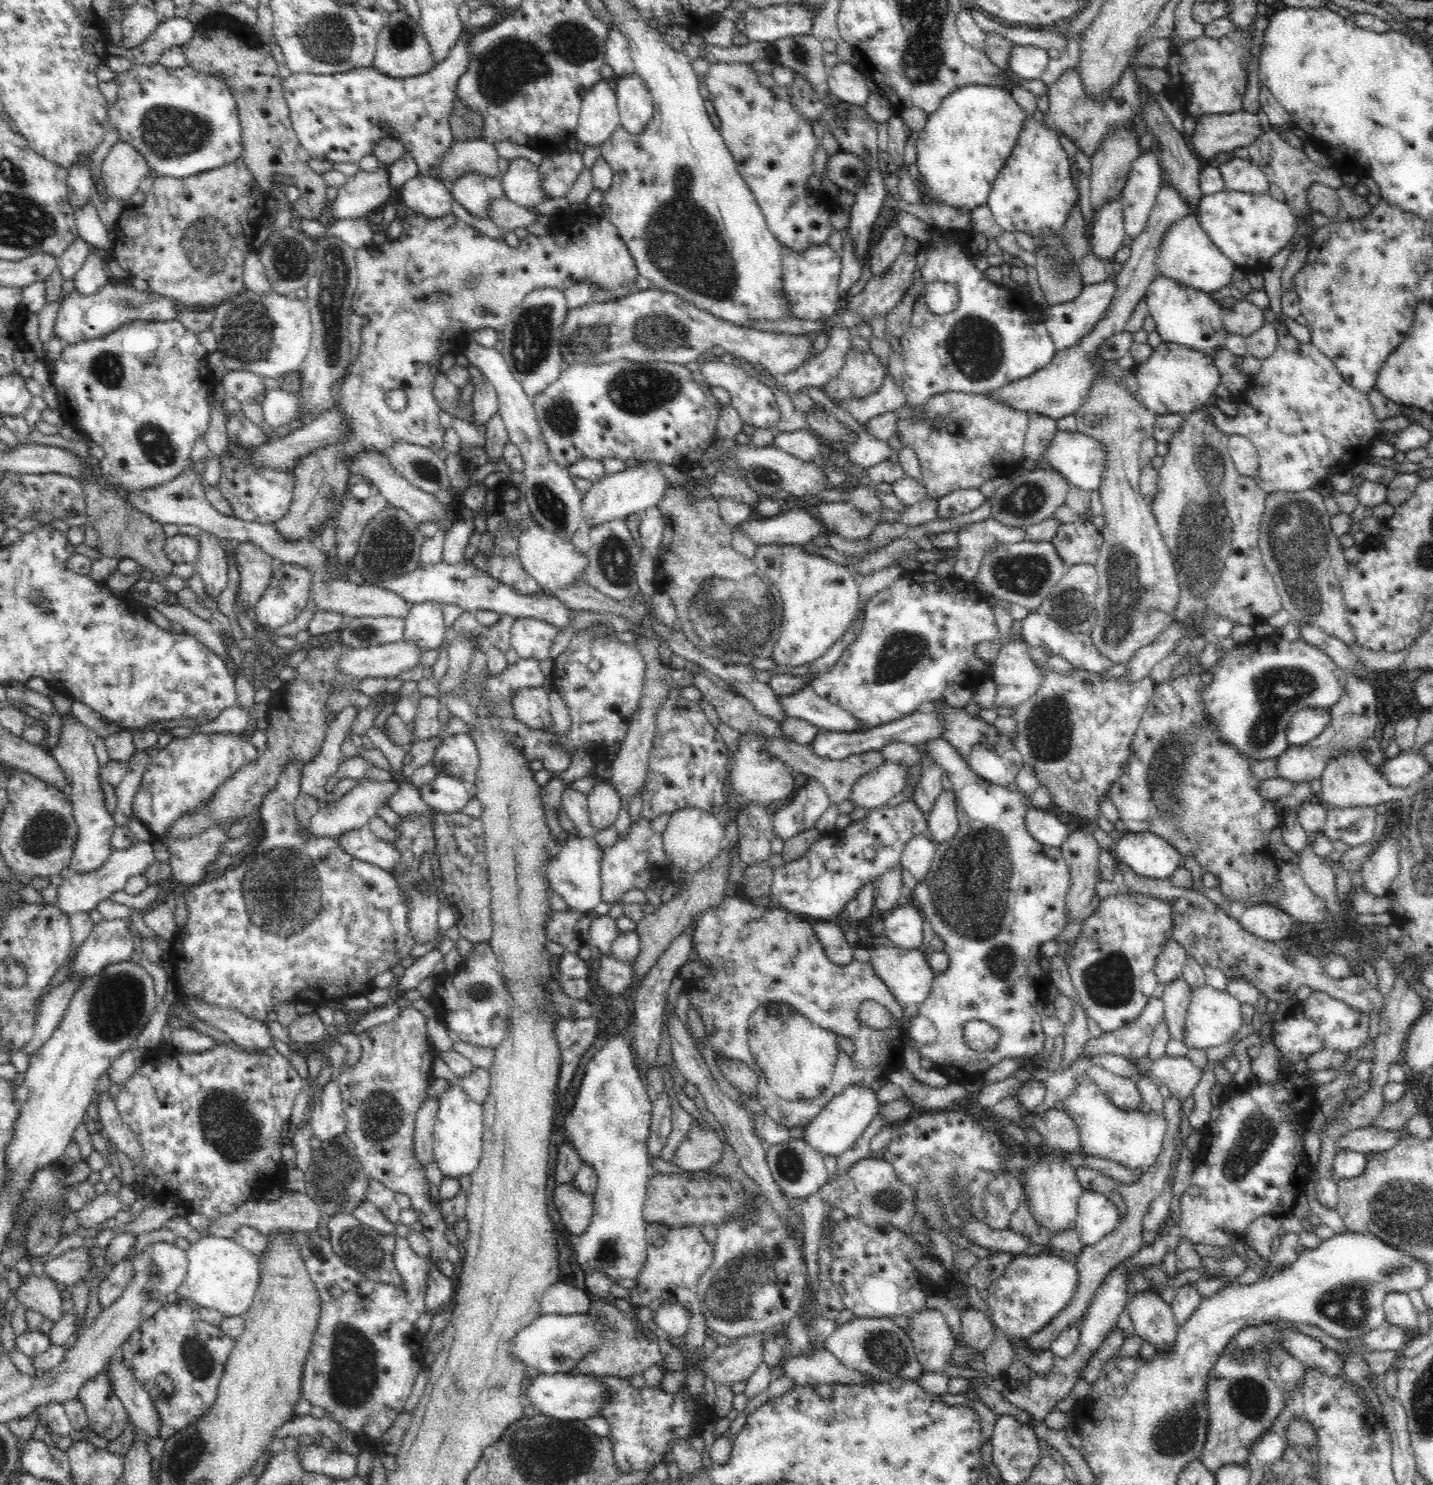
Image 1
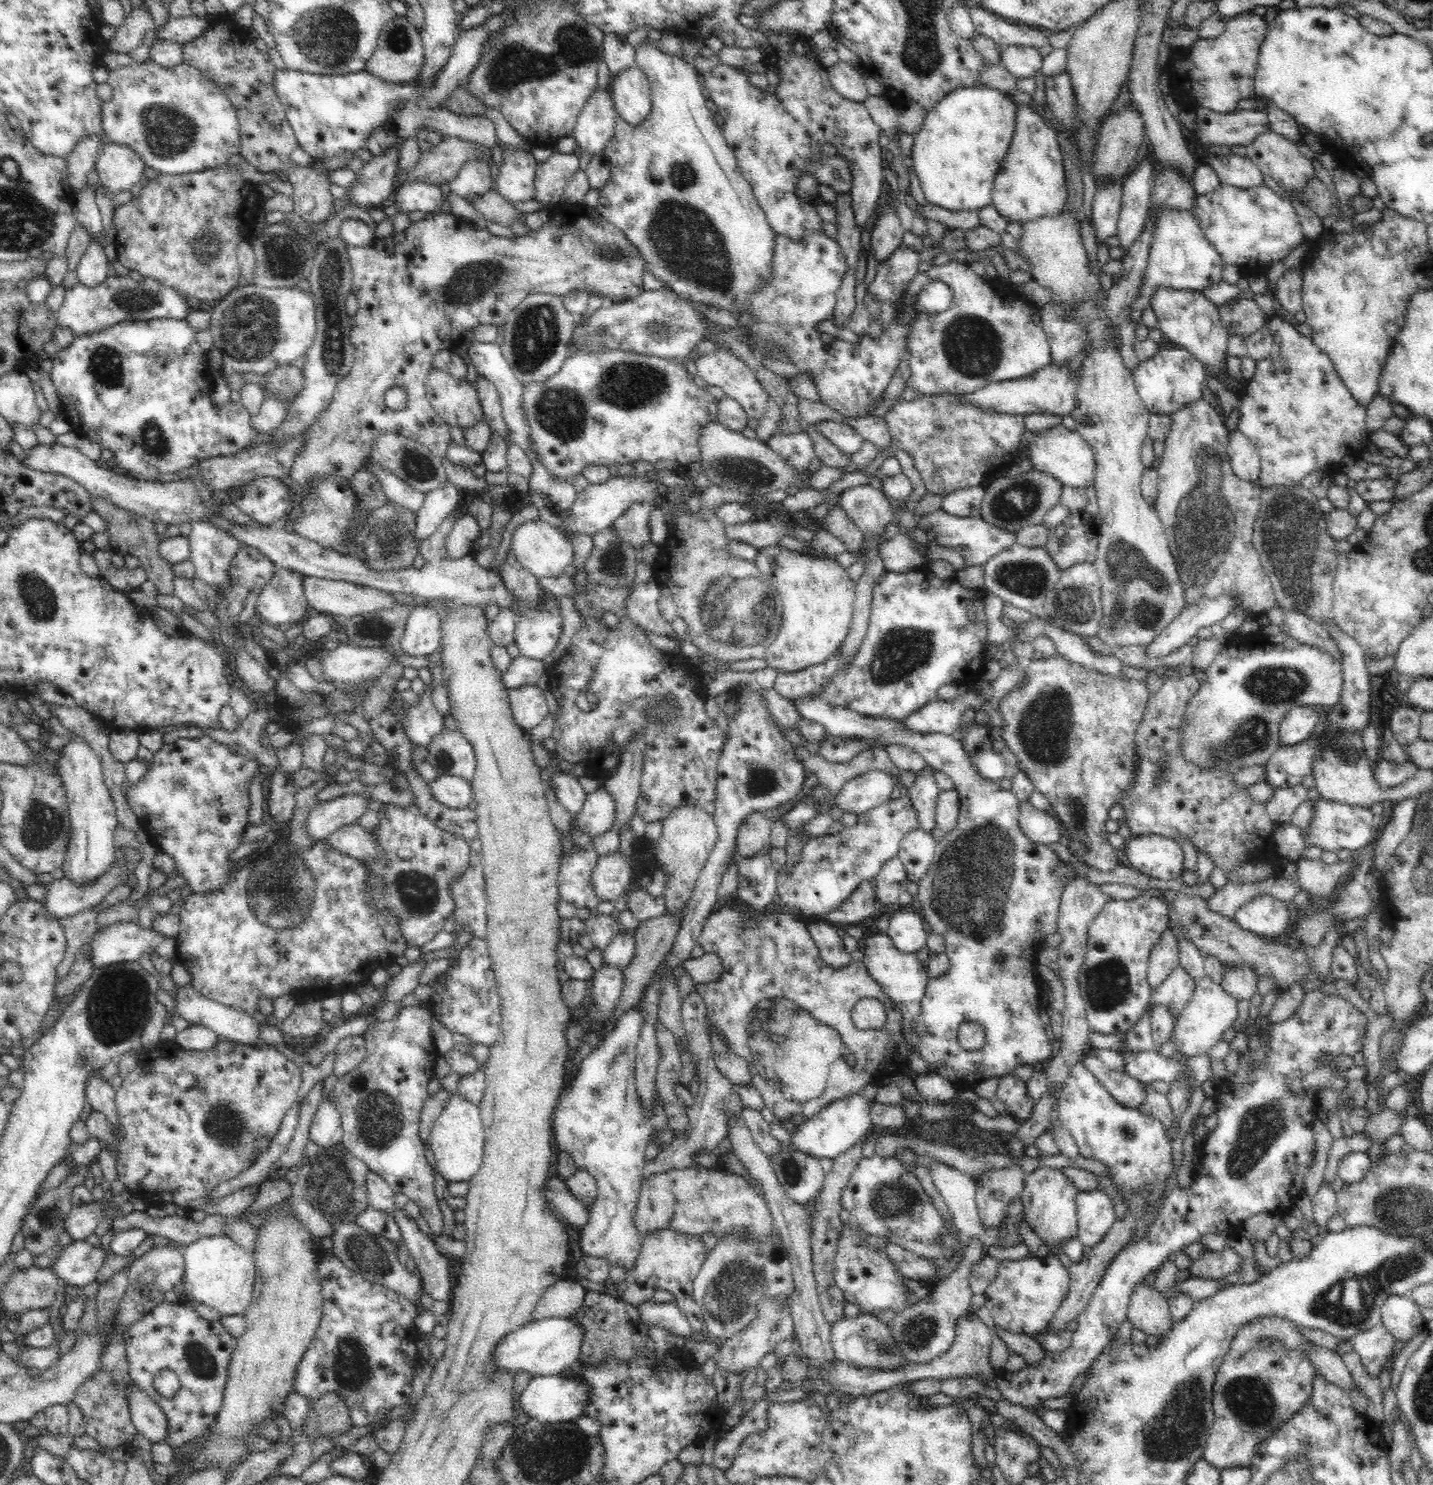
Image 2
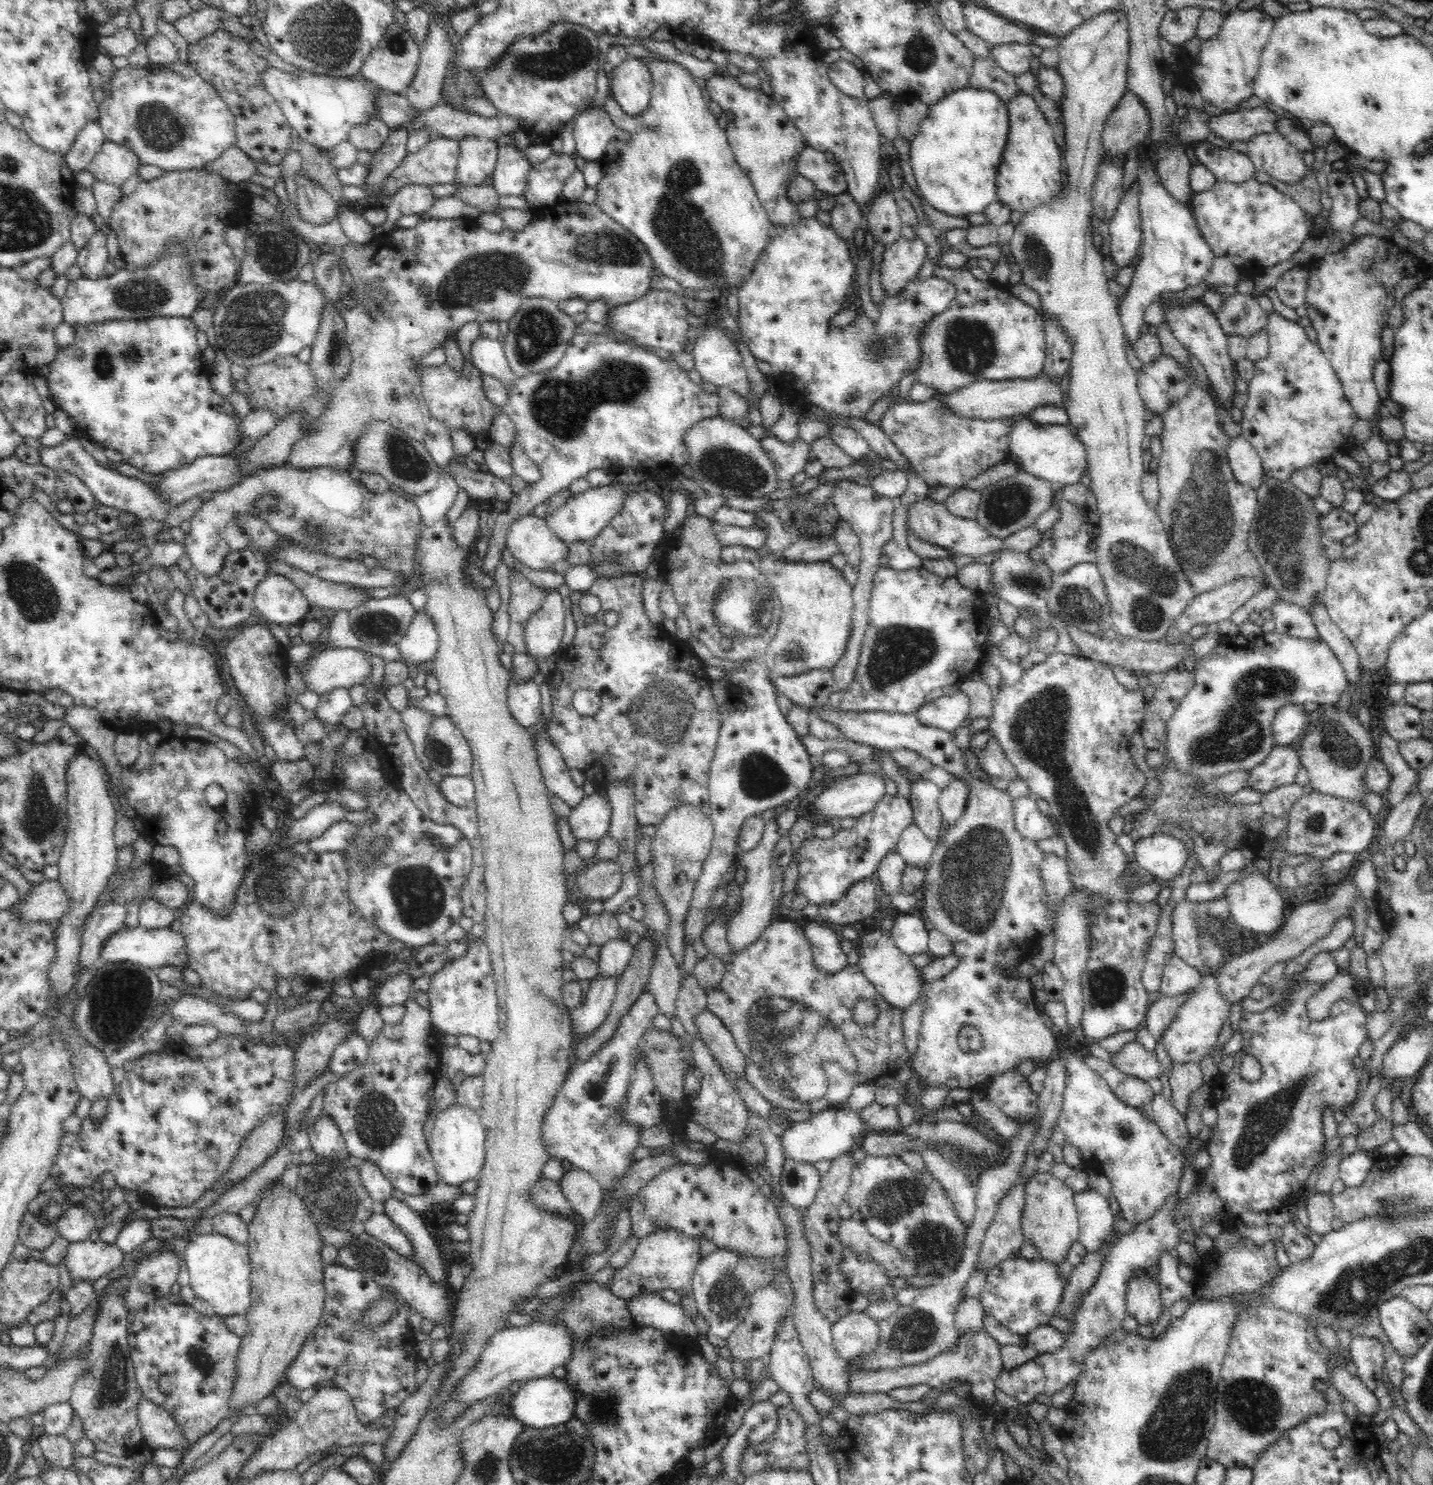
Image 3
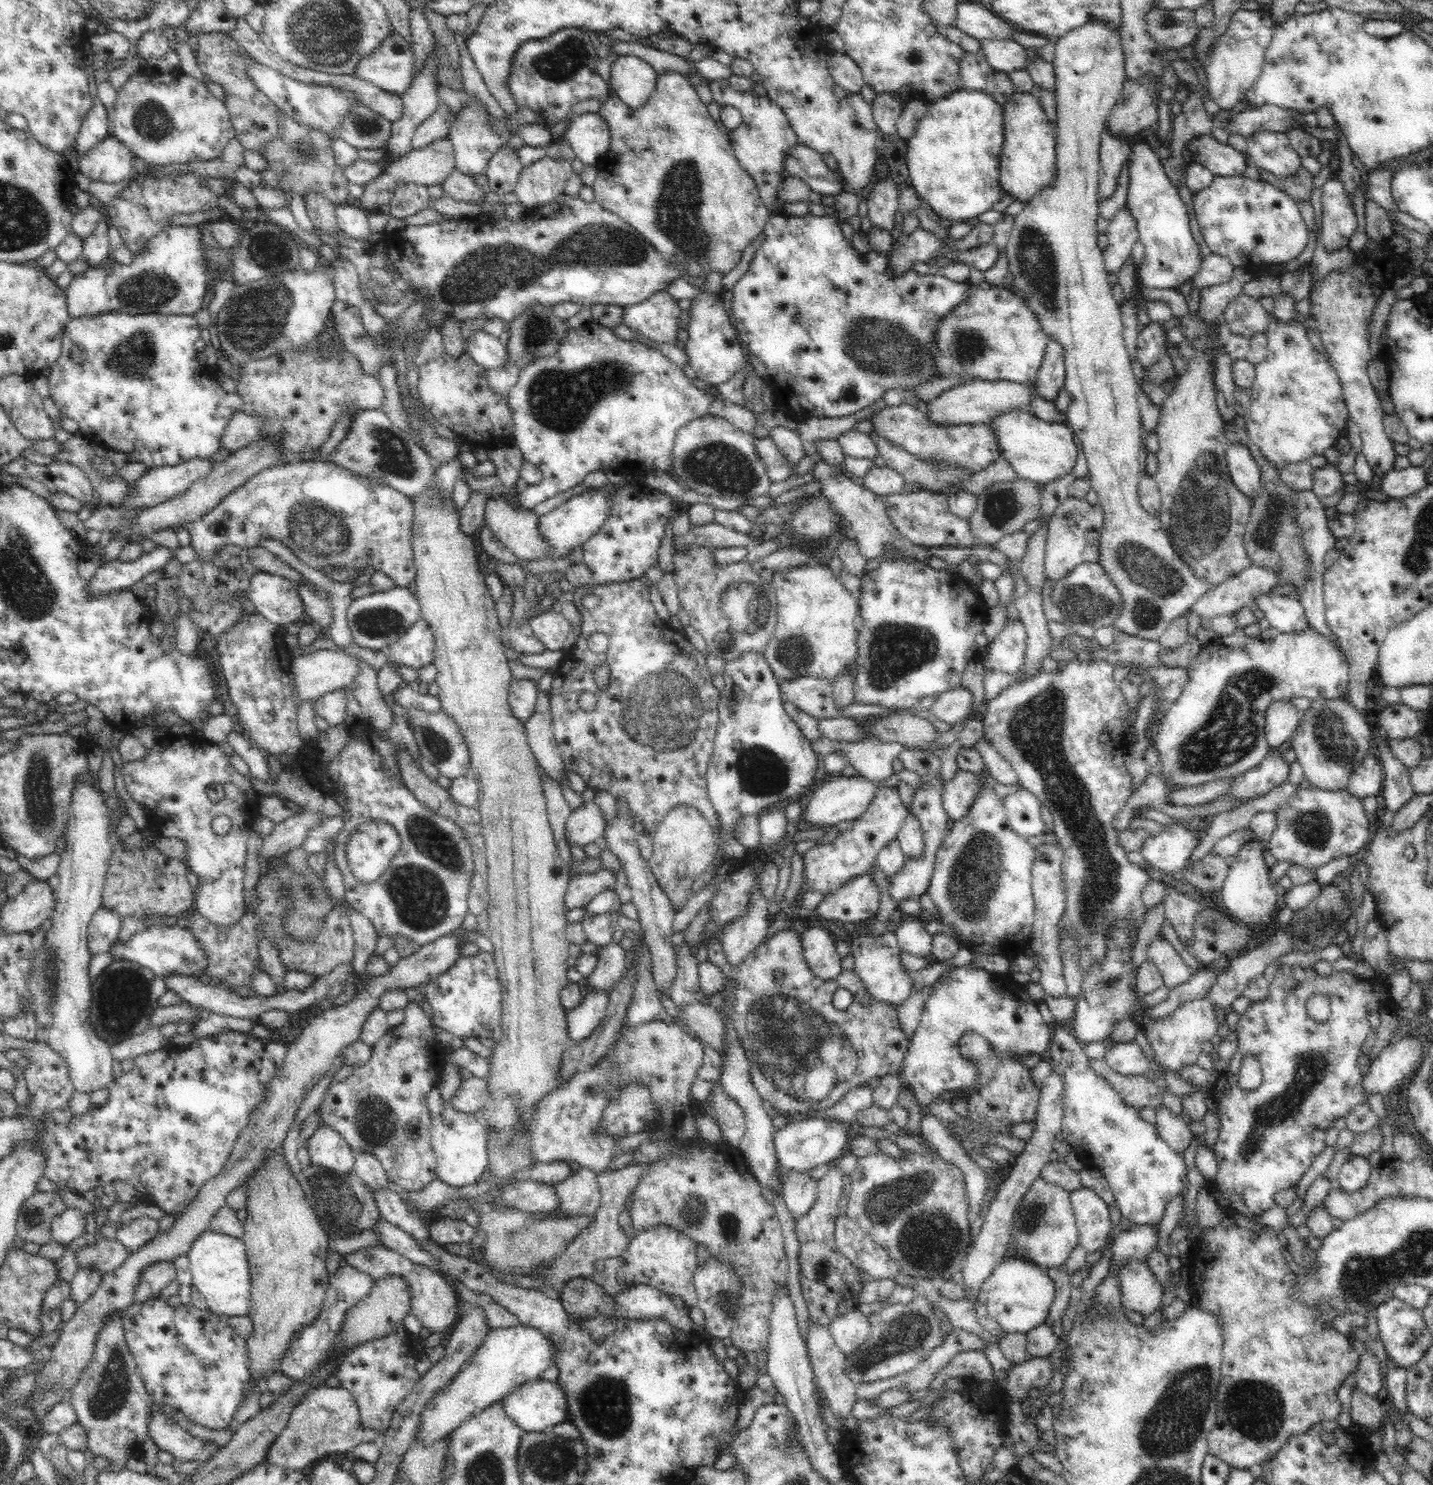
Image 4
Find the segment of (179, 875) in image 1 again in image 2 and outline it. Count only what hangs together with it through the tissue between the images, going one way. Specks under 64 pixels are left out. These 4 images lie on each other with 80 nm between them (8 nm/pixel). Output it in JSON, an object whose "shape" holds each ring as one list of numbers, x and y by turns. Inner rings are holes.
{"shape":[[201,734,197,738,180,738,175,743,165,744,159,751,154,753,152,766,148,769,148,772,144,775,144,778,139,783,132,785,129,788,127,801,130,808,134,811,134,814,138,816,140,826,145,828,147,835,154,841,155,846,164,851,168,856,172,857,174,861,175,874,184,878,186,884,188,884,194,892,208,892,208,890,220,890,220,886,224,882,228,882,228,878,234,874,234,871,240,866,236,862,228,861,228,855,240,845,240,836,247,827,248,822,248,806,250,806,250,800,248,799,248,786,253,779,255,772,261,765,258,758,249,759,243,754,238,753,230,745,220,743,208,735]]}

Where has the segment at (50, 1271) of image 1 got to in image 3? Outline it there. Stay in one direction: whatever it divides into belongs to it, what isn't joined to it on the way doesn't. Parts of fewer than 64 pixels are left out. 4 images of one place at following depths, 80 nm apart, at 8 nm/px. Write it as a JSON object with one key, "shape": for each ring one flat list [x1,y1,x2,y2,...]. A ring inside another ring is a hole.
{"shape":[[86,1237,83,1241,71,1242,61,1262,72,1282,95,1281,118,1267,124,1255,114,1242,91,1241]]}

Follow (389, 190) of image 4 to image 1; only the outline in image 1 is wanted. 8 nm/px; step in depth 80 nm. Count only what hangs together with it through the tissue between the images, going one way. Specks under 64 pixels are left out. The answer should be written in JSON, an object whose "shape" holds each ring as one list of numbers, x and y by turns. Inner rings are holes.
{"shape":[[470,36,460,38,444,60,436,63,427,73,410,77,392,78,373,66,362,66,329,75,292,73,282,81,284,97,290,108,290,117,299,143,312,159,358,164,361,158,373,154,375,144,382,139,402,141,410,152,418,174,434,178,460,178,465,174,480,173,499,178,498,166,502,161,494,145,482,138,453,141,449,123,454,114,454,100,458,78,466,72]]}

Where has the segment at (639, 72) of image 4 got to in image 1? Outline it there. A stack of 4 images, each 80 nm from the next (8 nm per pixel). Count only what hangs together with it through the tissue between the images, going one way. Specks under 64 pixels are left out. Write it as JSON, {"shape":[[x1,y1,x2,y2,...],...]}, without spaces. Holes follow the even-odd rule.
{"shape":[[638,73,615,77,613,85,617,97,623,130,639,135,654,116,653,95]]}

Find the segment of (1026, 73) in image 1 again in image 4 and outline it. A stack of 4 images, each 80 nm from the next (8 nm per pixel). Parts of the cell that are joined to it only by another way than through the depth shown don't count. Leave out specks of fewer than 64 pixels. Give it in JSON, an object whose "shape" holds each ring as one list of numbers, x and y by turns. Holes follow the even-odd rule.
{"shape":[[982,40,982,53,992,68,1002,72,1024,70,1032,51,1015,40]]}

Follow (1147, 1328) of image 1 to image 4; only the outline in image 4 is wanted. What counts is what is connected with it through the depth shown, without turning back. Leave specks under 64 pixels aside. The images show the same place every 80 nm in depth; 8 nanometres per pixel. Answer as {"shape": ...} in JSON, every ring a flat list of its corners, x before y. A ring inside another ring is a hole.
{"shape":[[1132,1259,1117,1274,1123,1308,1144,1317,1160,1310,1164,1288,1144,1261]]}

